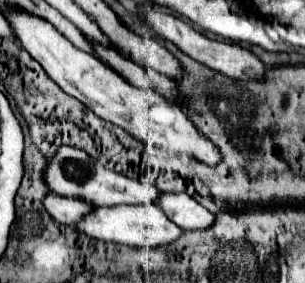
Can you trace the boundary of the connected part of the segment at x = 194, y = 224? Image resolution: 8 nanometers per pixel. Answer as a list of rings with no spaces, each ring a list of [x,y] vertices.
[[[163,193],[159,205],[163,213],[185,231],[203,231],[215,223],[215,215],[187,193]]]

